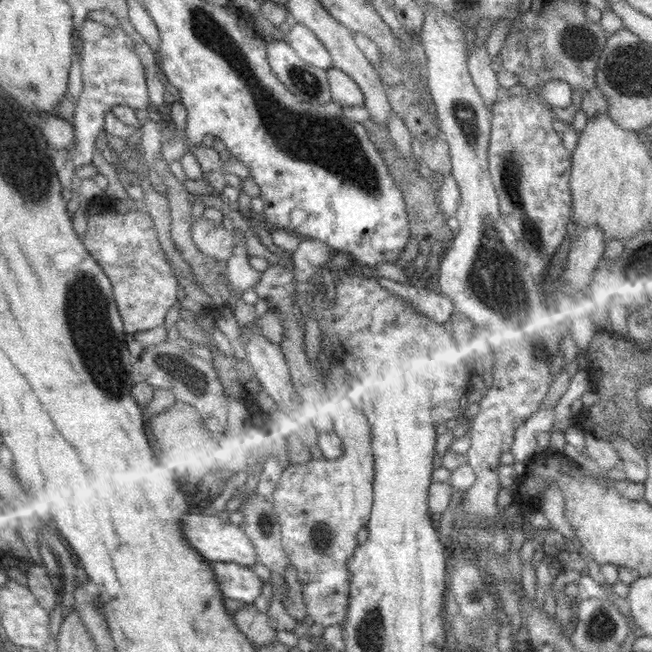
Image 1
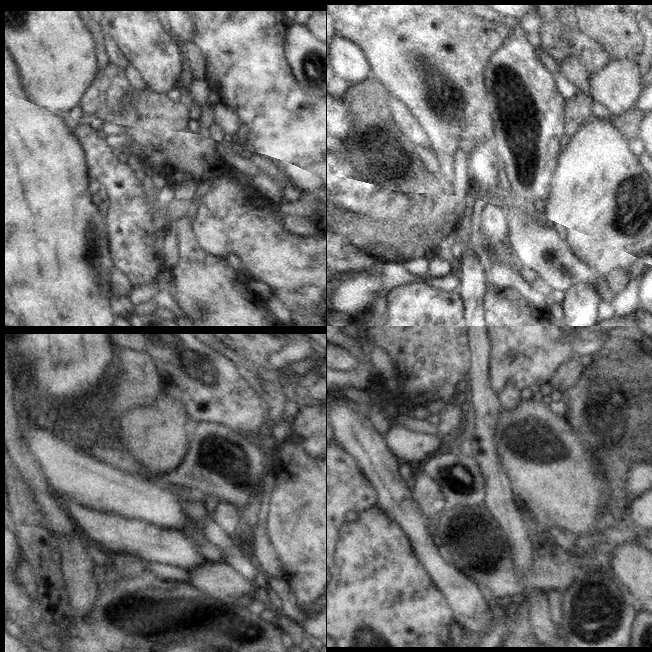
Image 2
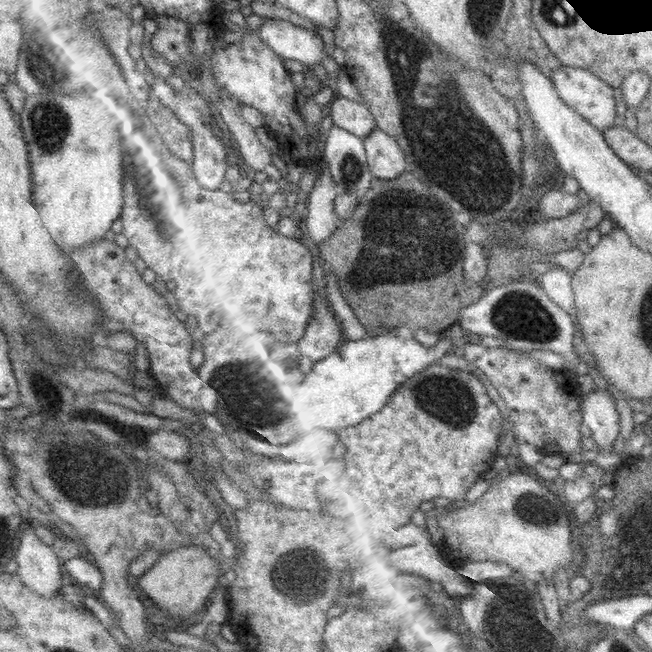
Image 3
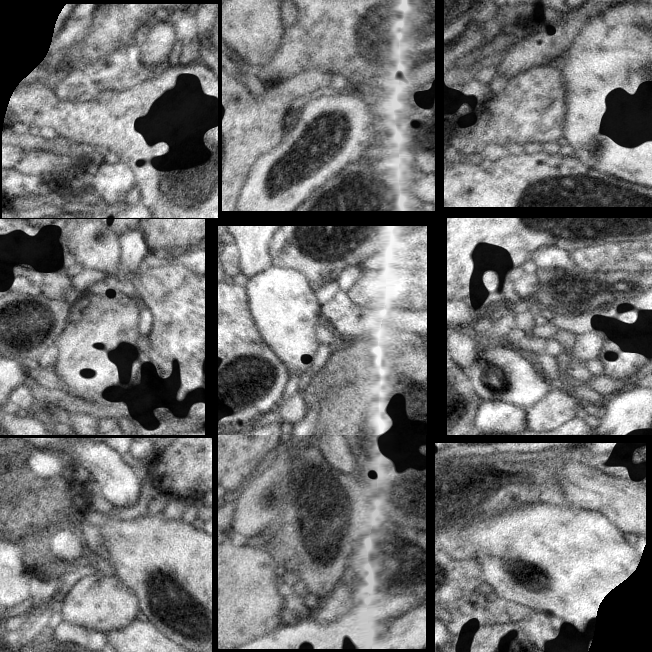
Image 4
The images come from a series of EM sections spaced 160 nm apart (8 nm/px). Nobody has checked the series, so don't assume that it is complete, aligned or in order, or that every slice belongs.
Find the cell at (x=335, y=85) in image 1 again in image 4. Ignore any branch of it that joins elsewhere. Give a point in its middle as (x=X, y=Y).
(x=500, y=417)

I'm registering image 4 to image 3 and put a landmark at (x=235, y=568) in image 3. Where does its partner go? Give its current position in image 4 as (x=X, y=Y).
(x=237, y=99)

